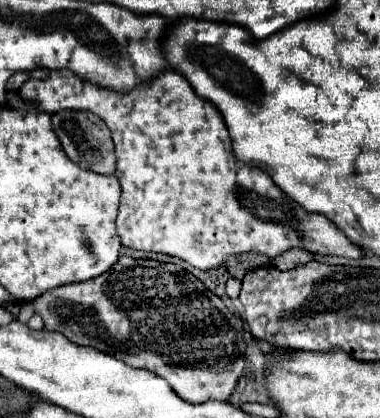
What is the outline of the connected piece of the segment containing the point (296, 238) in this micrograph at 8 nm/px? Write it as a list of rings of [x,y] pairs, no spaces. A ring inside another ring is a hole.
[[[167,70],[157,80],[131,90],[131,94],[95,88],[93,84],[71,76],[71,72],[51,72],[45,80],[25,82],[19,94],[23,100],[37,102],[41,110],[49,114],[67,108],[89,110],[103,118],[111,130],[117,156],[117,170],[114,174],[123,188],[117,216],[117,234],[123,246],[177,256],[201,270],[221,266],[229,256],[243,252],[259,252],[275,258],[285,250],[301,248],[325,256],[363,256],[363,250],[353,244],[329,218],[317,212],[311,212],[309,218],[309,212],[293,202],[287,194],[283,194],[267,172],[237,160],[221,112],[215,110],[215,106],[205,98],[199,98],[179,72]]]

